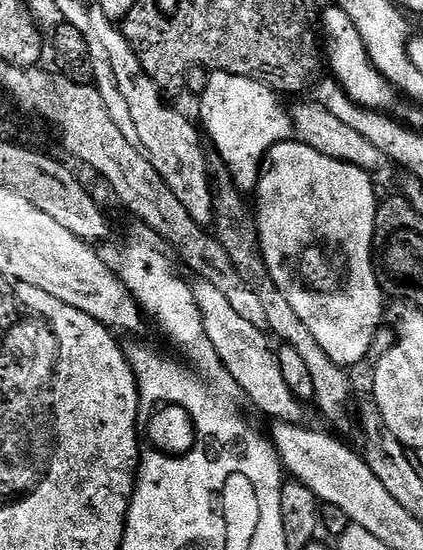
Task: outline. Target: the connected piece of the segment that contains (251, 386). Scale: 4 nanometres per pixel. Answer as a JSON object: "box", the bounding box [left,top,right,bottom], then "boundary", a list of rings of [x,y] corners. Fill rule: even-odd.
{"box":[192,280,304,425],"boundary":[[[196,280],[192,284],[193,297],[197,299],[197,307],[201,307],[201,317],[205,323],[205,333],[209,335],[209,343],[213,343],[213,351],[221,359],[221,363],[227,368],[227,373],[235,388],[243,393],[264,413],[267,417],[273,417],[273,421],[284,425],[303,425],[304,402],[295,397],[289,389],[285,378],[281,375],[281,367],[278,365],[278,355],[271,345],[268,334],[262,329],[253,327],[242,315],[237,315],[237,307],[231,306],[213,287],[213,283]]]}

